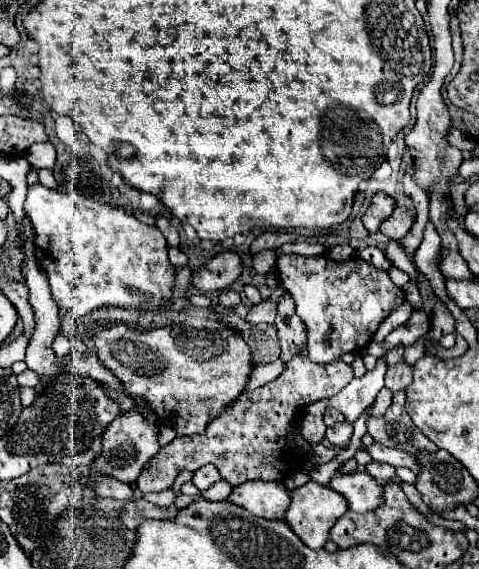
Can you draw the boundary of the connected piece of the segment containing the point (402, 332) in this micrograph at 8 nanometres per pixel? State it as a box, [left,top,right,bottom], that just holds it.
[365,309,432,357]

